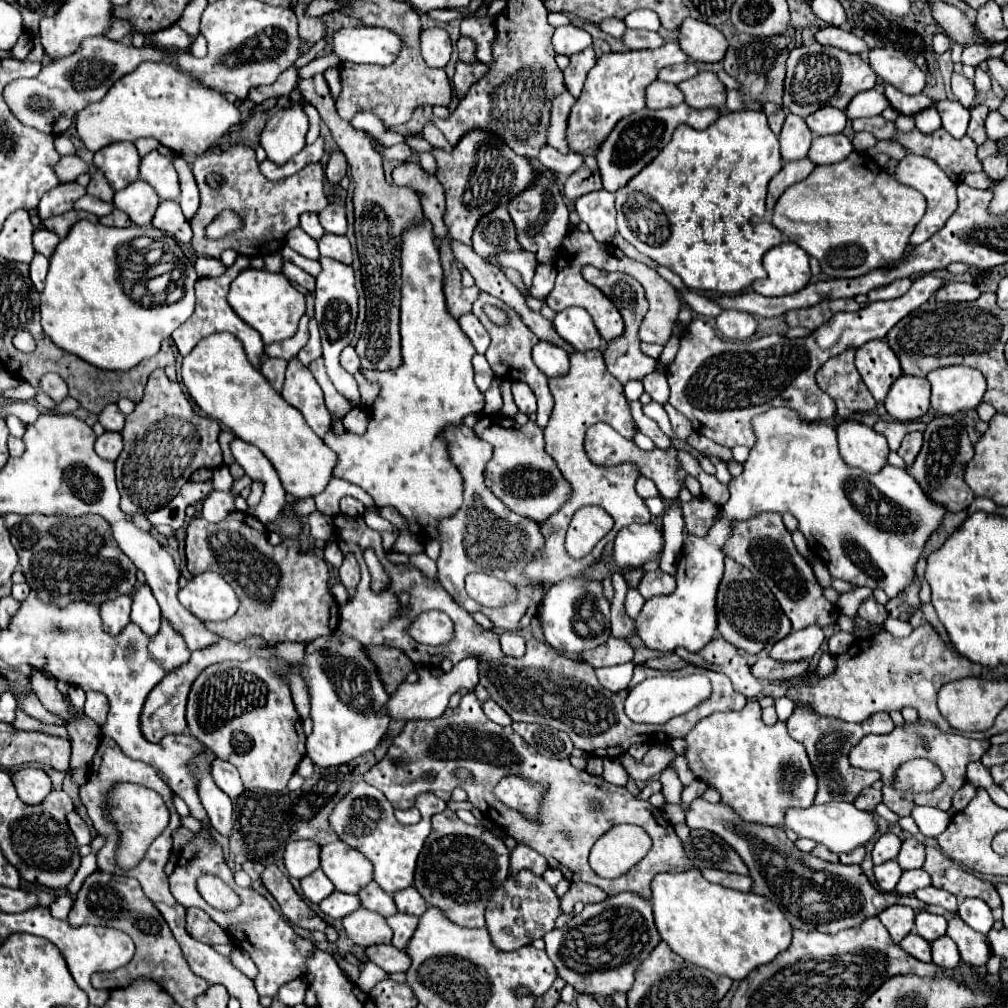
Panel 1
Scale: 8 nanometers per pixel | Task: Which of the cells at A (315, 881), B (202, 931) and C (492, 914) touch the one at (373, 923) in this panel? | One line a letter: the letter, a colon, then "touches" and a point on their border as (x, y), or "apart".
A: apart
B: apart
C: apart

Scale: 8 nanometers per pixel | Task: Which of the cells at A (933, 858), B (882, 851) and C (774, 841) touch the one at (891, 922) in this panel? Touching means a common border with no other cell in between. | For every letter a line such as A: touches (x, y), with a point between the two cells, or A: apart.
A: apart
B: apart
C: touches (885, 909)

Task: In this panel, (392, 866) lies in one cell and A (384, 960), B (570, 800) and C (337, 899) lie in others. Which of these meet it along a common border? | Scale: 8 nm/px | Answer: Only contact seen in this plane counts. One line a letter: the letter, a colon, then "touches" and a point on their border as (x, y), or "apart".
A: apart
B: touches (380, 791)
C: apart

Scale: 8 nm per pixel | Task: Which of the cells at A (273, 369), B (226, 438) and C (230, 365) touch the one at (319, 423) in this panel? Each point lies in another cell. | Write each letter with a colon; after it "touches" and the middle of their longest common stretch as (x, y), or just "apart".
A: touches (285, 376)
B: apart
C: touches (302, 416)

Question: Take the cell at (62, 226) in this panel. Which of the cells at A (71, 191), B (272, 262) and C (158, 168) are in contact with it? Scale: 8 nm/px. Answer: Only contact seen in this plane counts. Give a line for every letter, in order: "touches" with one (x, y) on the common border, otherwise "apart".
A: touches (58, 215)
B: apart
C: apart

